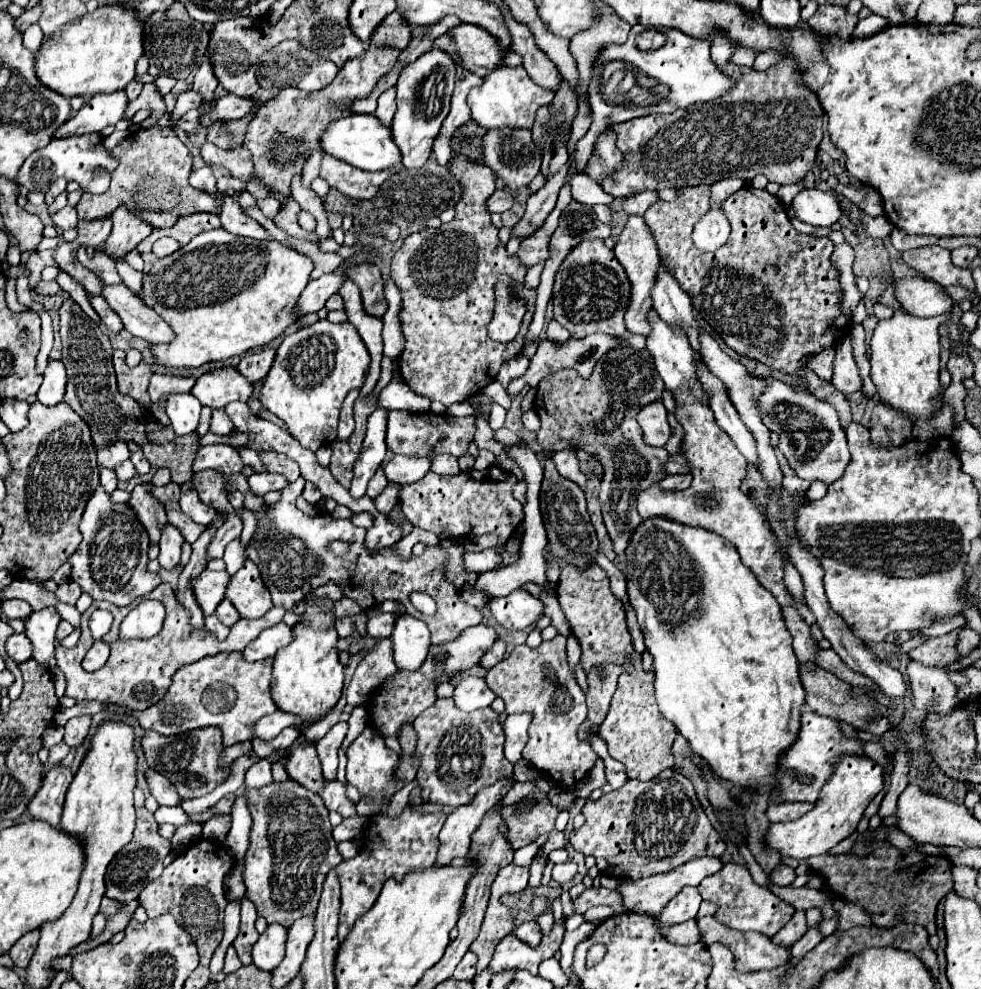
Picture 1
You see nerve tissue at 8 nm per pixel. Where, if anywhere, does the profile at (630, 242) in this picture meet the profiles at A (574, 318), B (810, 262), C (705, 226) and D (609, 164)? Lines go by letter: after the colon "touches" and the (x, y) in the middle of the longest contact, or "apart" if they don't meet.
A: touches (629, 290)
B: touches (652, 236)
C: apart
D: apart

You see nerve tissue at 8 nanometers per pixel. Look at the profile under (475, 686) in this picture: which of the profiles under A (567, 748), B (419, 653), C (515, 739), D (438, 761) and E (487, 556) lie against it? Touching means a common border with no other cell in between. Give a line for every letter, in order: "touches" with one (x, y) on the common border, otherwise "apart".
A: touches (489, 687)
B: apart
C: apart
D: touches (465, 710)
E: apart

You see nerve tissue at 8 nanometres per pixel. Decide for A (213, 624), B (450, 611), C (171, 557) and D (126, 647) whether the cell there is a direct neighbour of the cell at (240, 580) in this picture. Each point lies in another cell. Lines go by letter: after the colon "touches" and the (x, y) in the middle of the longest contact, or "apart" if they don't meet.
A: apart
B: touches (262, 580)
C: apart
D: touches (257, 618)

